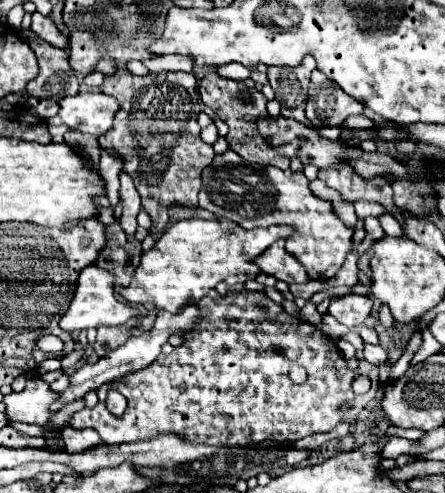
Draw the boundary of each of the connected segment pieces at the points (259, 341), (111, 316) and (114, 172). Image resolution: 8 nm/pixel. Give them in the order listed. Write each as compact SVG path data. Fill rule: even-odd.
M209 290L209 296L197 300L197 306L203 310L203 320L197 330L185 336L185 342L169 356L159 356L149 368L139 370L135 374L127 374L123 380L103 386L97 391L99 398L93 410L83 408L71 418L73 428L93 428L107 444L121 444L121 442L135 442L135 440L149 440L161 432L165 434L179 434L191 442L203 438L203 444L223 448L227 456L237 456L241 446L259 444L263 440L285 442L285 440L299 440L311 436L313 432L327 432L337 426L345 416L339 412L343 404L349 404L351 410L347 418L353 422L355 416L375 400L381 392L381 378L373 376L379 374L379 368L365 362L359 370L351 370L345 364L345 358L337 344L325 336L317 326L307 324L295 316L289 316L279 304L269 300L263 292L229 292L227 296L219 296L215 290ZM275 346L283 348L283 354L275 352ZM289 364L299 364L307 370L307 382L293 384L289 378ZM359 372L367 372L373 380L371 390L367 394L357 396L351 388L353 376ZM109 390L119 390L127 398L127 410L123 416L115 418L105 408L105 398Z
M95 264L81 270L71 306L61 316L61 328L67 330L67 332L75 332L75 330L89 330L89 328L99 328L99 326L121 326L129 318L137 316L139 314L137 308L131 308L129 304L123 304L115 298L113 286L115 286L113 274L109 274L107 270L97 268Z
M101 148L101 164L99 172L103 180L107 182L107 198L113 206L119 202L119 172L123 170L123 158L109 154L105 148Z

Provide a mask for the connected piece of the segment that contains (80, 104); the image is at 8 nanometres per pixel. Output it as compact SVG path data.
M79 92L77 96L61 100L59 116L71 130L87 132L99 138L113 128L119 108L121 106L113 96L103 92Z

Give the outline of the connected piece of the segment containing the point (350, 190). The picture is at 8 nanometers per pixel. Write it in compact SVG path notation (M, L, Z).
M349 164L319 170L319 178L325 180L327 186L335 188L343 196L343 200L347 200L347 202L355 202L355 200L379 202L385 210L389 210L389 214L393 214L397 218L399 224L403 224L401 210L397 210L397 206L391 200L393 190L385 180L381 180L377 176L371 180L365 180Z

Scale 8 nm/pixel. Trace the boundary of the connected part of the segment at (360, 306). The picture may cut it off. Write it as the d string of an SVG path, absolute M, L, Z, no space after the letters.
M349 294L339 300L333 300L329 306L329 314L339 322L345 324L347 328L355 328L363 324L363 320L371 314L371 298L359 296L359 294Z

